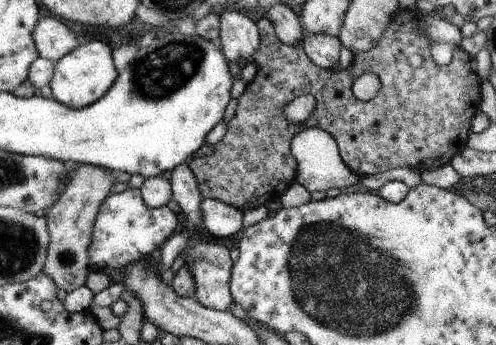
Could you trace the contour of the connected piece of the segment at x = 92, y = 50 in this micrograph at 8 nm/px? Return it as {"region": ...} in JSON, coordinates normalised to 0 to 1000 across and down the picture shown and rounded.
{"region":[[[179,116],[157,128],[141,154],[109,183],[101,238],[107,287],[131,307],[161,316],[194,299],[224,261],[236,232],[236,209],[224,168],[224,139],[212,122]]]}

